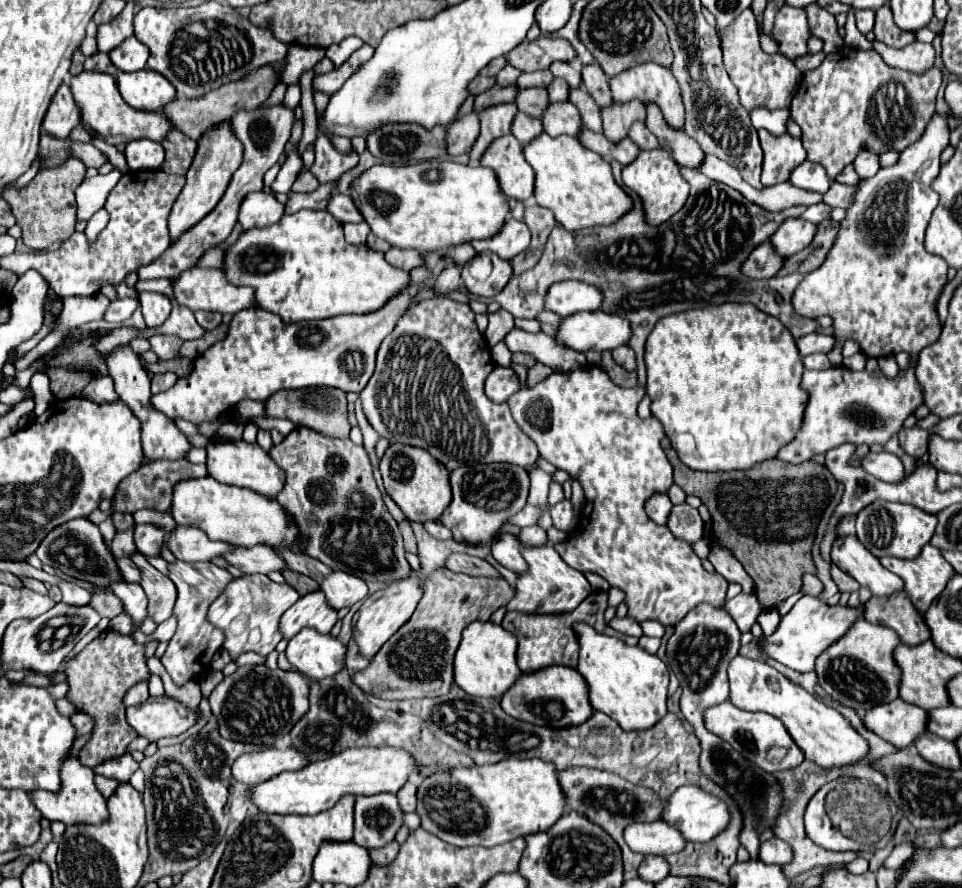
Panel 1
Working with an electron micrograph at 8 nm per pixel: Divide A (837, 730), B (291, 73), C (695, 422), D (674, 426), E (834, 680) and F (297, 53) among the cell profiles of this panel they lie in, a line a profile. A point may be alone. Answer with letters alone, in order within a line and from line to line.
A
B F
C D
E

